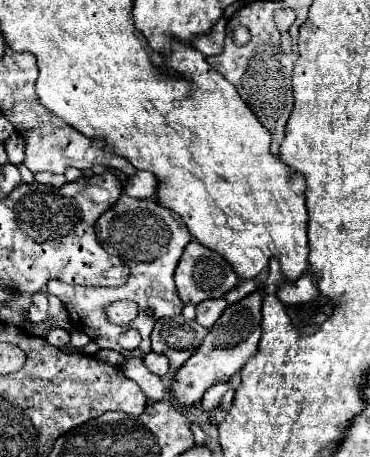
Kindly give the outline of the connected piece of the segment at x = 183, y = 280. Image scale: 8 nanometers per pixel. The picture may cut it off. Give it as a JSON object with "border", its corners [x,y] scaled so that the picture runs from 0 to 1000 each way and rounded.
{"border":[[[516,525],[484,569],[484,582],[473,591],[473,621],[478,621],[478,639],[484,652],[500,665],[538,665],[559,652],[597,652],[608,648],[619,635],[630,635],[646,621],[641,600],[624,591],[624,582],[576,547],[554,543],[549,534],[538,534],[532,525]]]}

